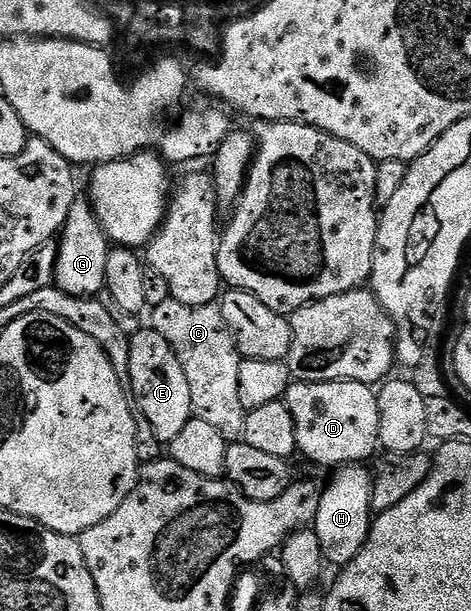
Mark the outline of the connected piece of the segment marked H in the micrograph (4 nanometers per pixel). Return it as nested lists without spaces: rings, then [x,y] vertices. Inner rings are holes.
[[[364,464],[343,465],[329,481],[329,486],[321,489],[321,502],[317,512],[317,520],[311,528],[319,535],[319,547],[323,547],[323,555],[330,566],[344,567],[359,555],[369,537],[369,526],[374,516],[371,495],[373,479],[370,470]]]

